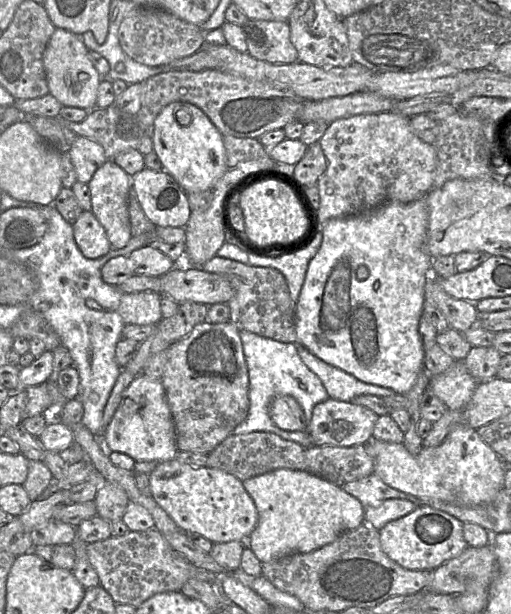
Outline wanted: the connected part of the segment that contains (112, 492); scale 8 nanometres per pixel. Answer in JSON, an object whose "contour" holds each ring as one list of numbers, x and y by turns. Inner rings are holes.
{"contour":[[104,481,96,493,94,502,97,515,114,522,122,519,129,499,123,488,112,482]]}

